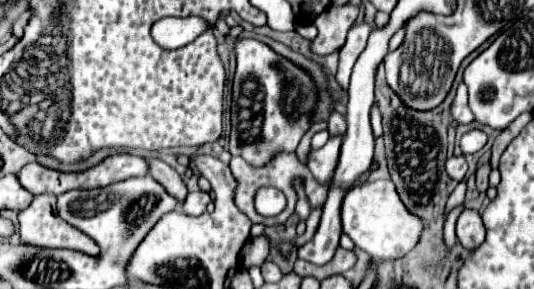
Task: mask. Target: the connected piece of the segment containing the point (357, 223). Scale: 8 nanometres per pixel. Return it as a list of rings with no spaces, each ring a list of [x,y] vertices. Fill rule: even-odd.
[[[375,180],[353,186],[341,204],[341,226],[355,246],[367,252],[375,262],[405,256],[421,236],[421,218],[407,212],[391,180]]]

